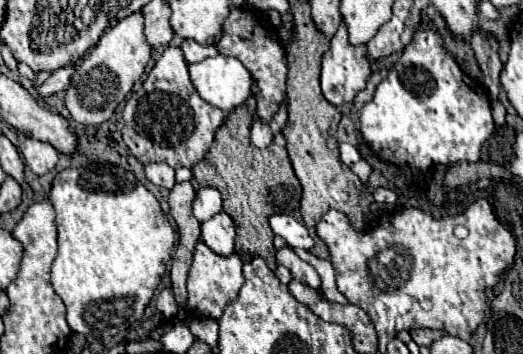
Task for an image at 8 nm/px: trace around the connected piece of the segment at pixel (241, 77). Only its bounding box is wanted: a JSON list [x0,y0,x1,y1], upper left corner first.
[189,55,251,113]

